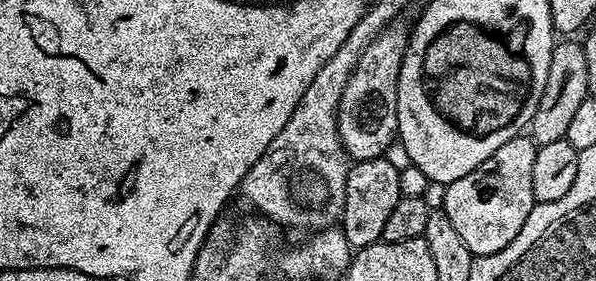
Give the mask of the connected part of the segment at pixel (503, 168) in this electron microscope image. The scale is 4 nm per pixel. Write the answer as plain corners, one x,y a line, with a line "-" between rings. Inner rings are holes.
529,135
511,139
507,143
503,143
503,147
499,147
499,151
495,151
495,155
491,155
491,159
479,163
479,167
475,167
475,171
471,171
463,179
455,179
450,185
444,186
443,212
447,215
447,219
451,219
455,231
459,231
463,243
467,243
467,247
473,252
474,257
503,251
503,247
507,247
507,243
511,243
511,239
515,239
515,235
519,235
527,215
533,210
535,204
531,191
531,170
538,148
538,144

